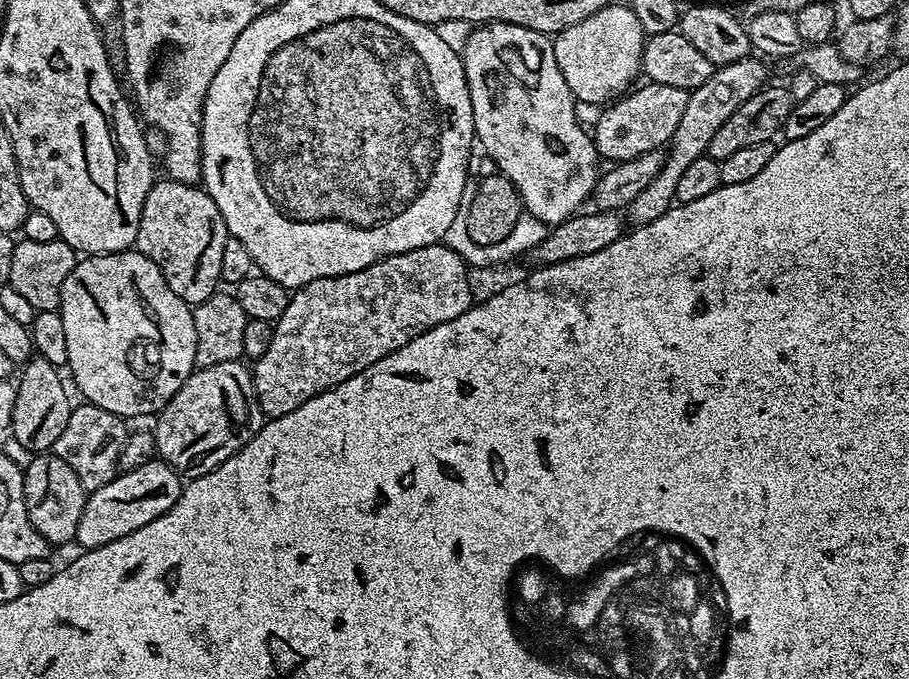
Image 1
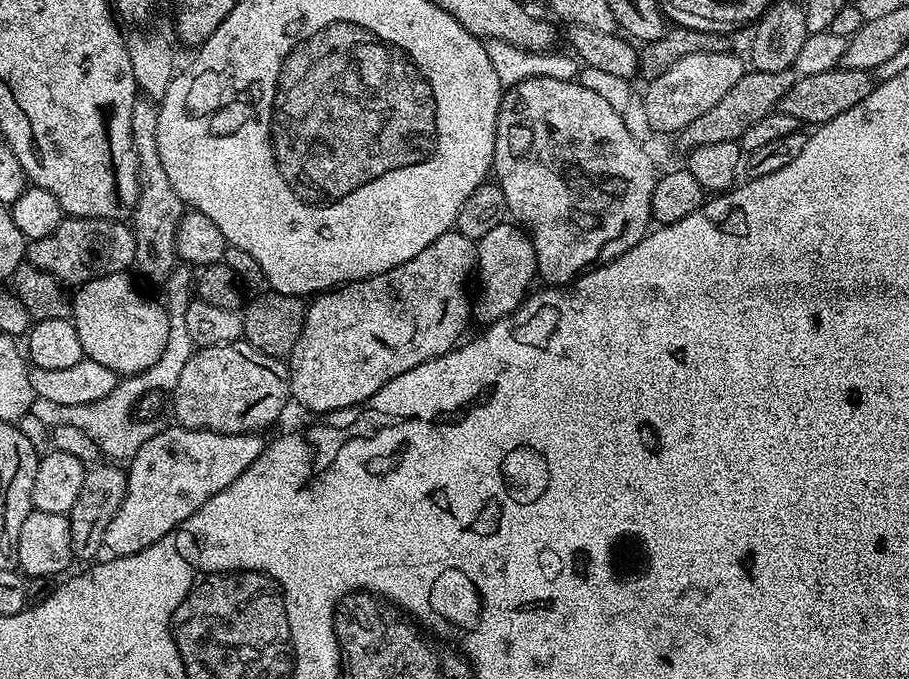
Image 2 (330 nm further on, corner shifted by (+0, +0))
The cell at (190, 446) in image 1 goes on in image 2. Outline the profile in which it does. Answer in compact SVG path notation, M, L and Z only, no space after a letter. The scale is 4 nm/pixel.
M247 342L196 348L170 397L179 427L218 434L256 434L264 430L260 428L270 427L290 404L288 370L283 359L262 354Z

